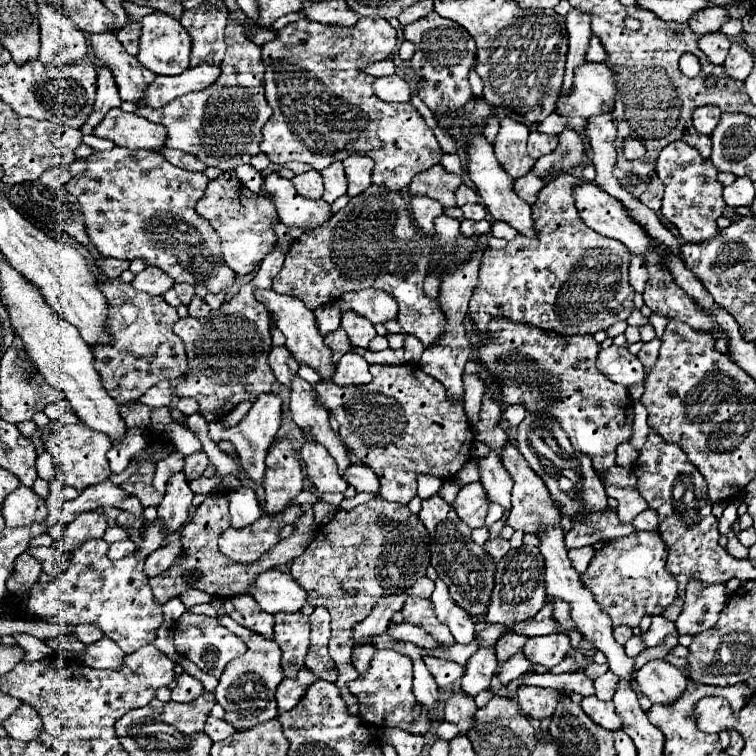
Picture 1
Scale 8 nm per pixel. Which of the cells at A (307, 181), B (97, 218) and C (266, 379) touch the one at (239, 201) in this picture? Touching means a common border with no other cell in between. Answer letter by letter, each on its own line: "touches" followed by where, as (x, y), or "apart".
A: apart
B: touches (215, 230)
C: touches (267, 253)

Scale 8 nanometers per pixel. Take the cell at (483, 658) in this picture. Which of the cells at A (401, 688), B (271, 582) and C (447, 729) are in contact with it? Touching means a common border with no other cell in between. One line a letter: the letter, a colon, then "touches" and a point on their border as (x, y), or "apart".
A: apart
B: apart
C: apart

